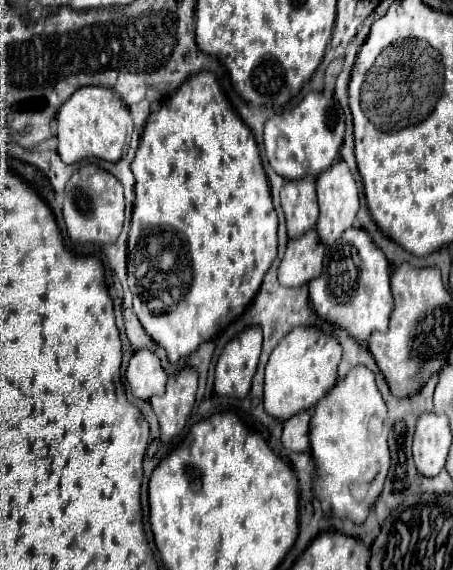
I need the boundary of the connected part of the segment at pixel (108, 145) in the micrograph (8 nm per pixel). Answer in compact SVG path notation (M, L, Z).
M90 85L78 89L58 111L58 155L64 163L76 163L84 157L118 161L126 153L126 139L132 131L132 115L110 87Z

